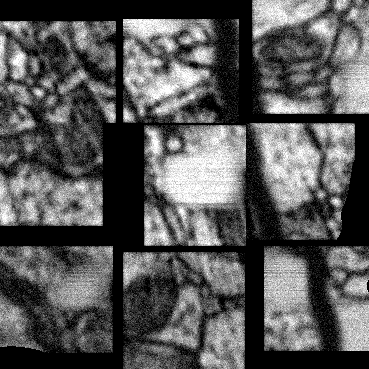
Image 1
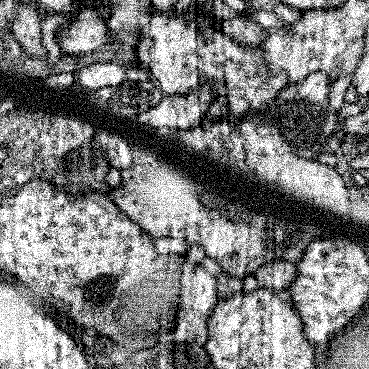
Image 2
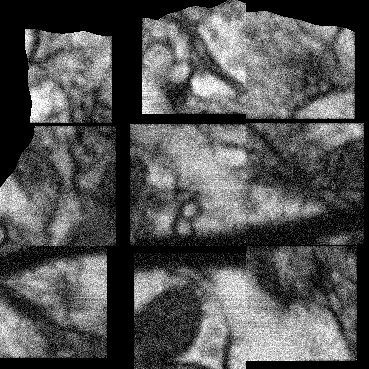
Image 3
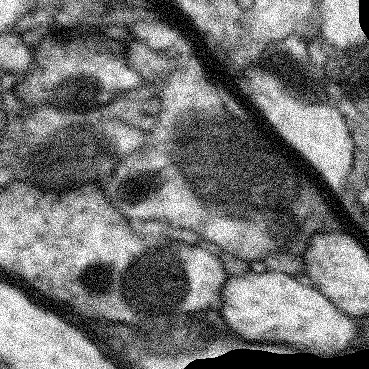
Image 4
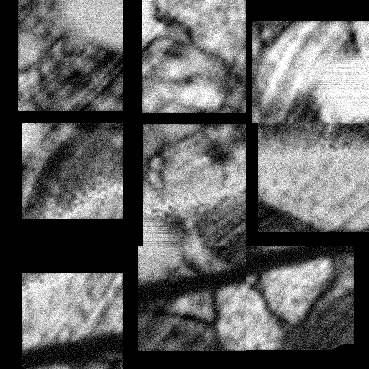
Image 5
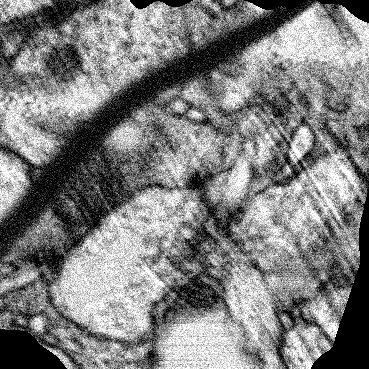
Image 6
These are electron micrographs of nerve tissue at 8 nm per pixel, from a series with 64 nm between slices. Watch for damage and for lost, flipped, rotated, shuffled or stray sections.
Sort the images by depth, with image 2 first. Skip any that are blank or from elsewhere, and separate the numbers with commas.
2, 4, 6, 5, 3, 1

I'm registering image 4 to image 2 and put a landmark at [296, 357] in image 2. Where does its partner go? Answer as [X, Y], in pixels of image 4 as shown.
[334, 326]

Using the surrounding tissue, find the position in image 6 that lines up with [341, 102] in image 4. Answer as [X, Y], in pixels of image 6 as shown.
[146, 350]

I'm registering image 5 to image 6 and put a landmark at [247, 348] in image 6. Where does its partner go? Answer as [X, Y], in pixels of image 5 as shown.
[349, 34]

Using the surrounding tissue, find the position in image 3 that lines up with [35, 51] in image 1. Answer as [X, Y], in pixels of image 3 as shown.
[81, 105]

